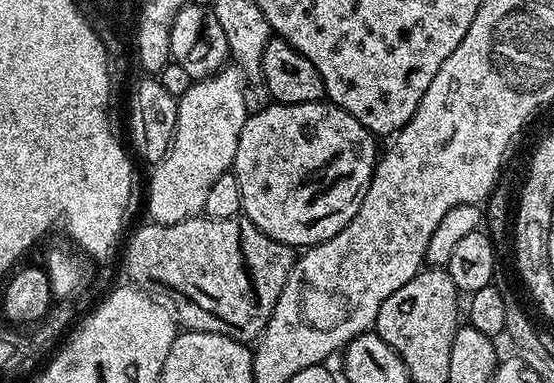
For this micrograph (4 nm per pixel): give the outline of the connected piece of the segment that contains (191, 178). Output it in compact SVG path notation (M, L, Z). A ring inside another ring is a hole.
M226 64L210 78L193 80L177 98L173 144L163 160L155 164L159 174L175 174L175 188L211 188L219 176L232 169L239 132L251 113L251 107L245 103L245 83L247 78L239 66Z

